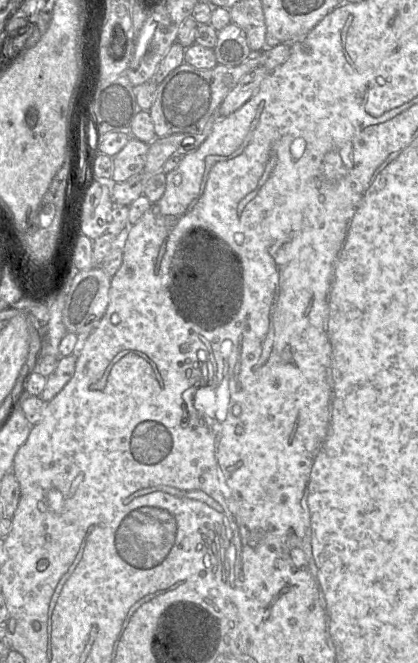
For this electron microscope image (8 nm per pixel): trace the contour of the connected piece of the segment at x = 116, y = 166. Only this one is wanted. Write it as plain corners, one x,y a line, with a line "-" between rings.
130,136
122,150
113,157
112,181
122,182
140,173
145,165
148,145

